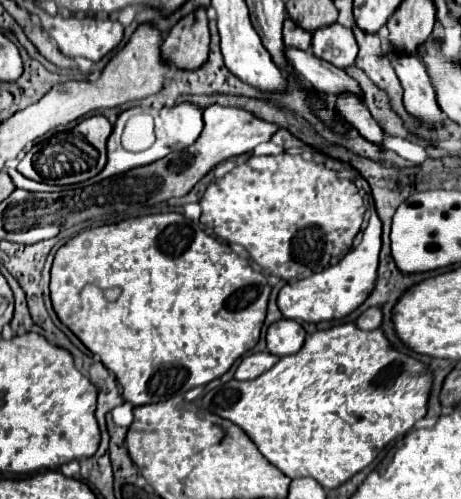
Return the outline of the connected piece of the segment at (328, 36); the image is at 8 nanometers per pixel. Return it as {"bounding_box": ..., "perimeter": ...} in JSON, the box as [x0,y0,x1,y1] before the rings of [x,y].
{"bounding_box":[311,24,357,68],"perimeter":[[[331,24],[313,32],[311,50],[317,58],[335,64],[337,68],[349,68],[357,56],[357,42],[353,30],[341,24]]]}

